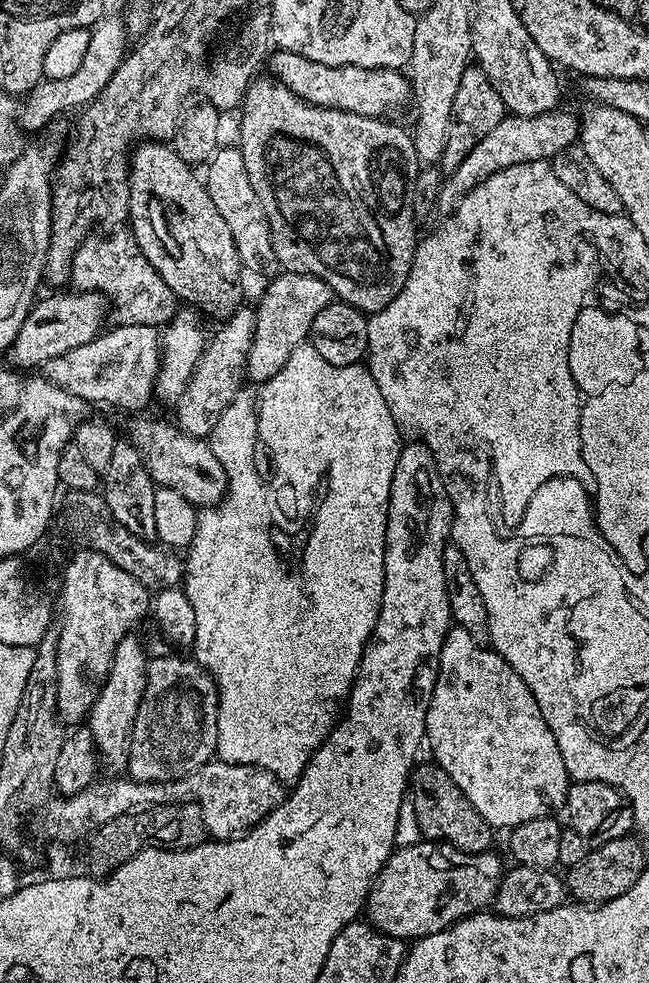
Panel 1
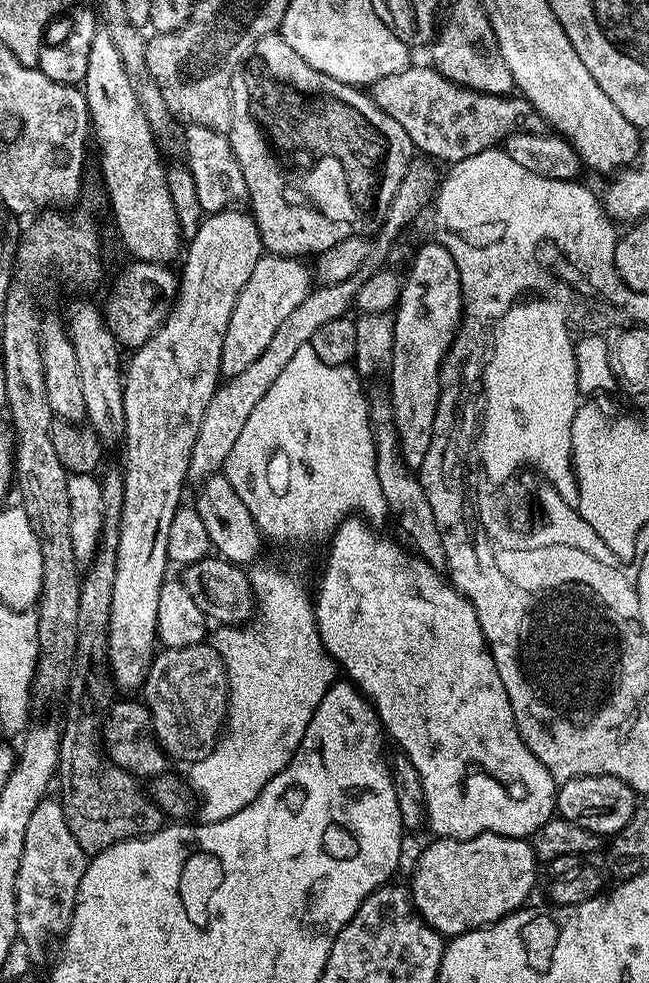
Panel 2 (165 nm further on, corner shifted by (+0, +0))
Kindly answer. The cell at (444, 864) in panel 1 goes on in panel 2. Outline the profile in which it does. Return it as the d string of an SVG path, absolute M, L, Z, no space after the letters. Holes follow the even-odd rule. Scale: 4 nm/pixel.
M484 832L481 836L475 836L469 840L454 840L451 838L433 839L433 844L428 844L420 852L420 857L416 860L416 869L412 872L412 888L410 887L410 899L412 907L416 909L417 916L430 925L435 932L439 932L445 938L461 936L464 932L473 932L476 928L486 928L490 924L495 924L503 916L509 916L512 912L525 907L528 895L532 892L532 887L536 884L536 867L538 861L532 853L532 845L527 839L514 836L499 836L493 832Z

